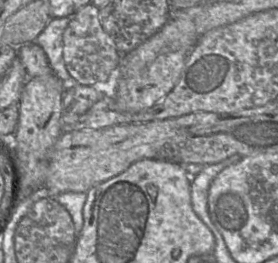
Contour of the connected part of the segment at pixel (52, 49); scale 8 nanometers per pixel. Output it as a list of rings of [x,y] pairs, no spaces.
[[[71,17],[51,18],[34,41],[45,51],[53,73],[62,81],[65,90],[79,84],[68,72],[63,58],[63,34],[70,19]]]

